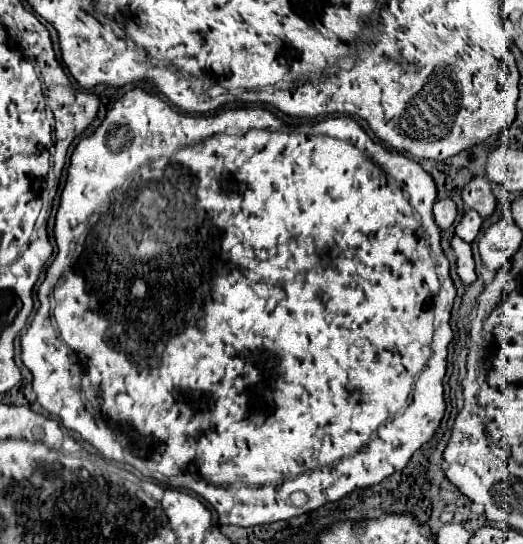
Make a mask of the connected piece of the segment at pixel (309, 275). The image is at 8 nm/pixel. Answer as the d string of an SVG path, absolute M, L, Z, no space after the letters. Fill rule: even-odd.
M134 87L134 89L130 89L130 91L128 91L128 93L126 93L126 95L122 95L122 97L120 97L120 99L118 99L118 101L116 101L116 103L114 103L114 107L112 107L112 109L110 109L110 111L108 111L108 113L106 113L106 117L104 117L104 121L102 121L102 123L100 123L100 127L96 127L96 129L94 129L94 133L90 133L90 135L86 135L86 137L82 137L82 139L80 139L80 143L78 143L78 145L76 145L76 149L74 149L74 153L72 153L72 157L70 157L70 167L68 167L68 179L66 179L66 185L64 185L64 191L62 191L62 197L60 197L60 207L58 207L58 213L56 213L56 225L54 225L54 235L56 235L56 245L58 245L58 253L57 253L57 256L56 256L56 258L55 258L55 260L54 260L54 261L53 261L53 262L52 262L52 265L50 265L50 266L49 266L49 267L48 267L48 268L47 268L47 270L46 270L46 275L45 275L45 279L44 279L44 281L43 281L43 282L42 282L42 284L41 284L41 285L40 285L40 287L39 287L39 289L38 289L38 291L37 291L37 297L38 297L38 300L39 300L39 302L40 302L40 309L38 309L38 313L36 313L36 315L34 315L34 319L32 319L32 323L30 323L30 327L28 327L28 329L26 329L26 333L24 333L24 335L20 335L20 347L22 347L22 355L20 355L20 357L22 357L22 363L24 363L24 365L26 365L26 367L28 367L28 369L30 369L30 373L32 373L32 377L34 377L34 381L32 381L32 385L34 385L34 391L36 391L36 397L38 397L38 403L40 403L40 405L42 405L42 407L44 407L44 409L46 409L46 411L48 411L48 413L50 413L50 415L56 415L56 417L60 417L60 421L62 421L62 425L64 425L64 427L66 427L66 429L70 429L70 431L74 431L74 433L78 433L78 435L80 435L80 437L82 437L82 439L84 439L84 441L88 441L88 443L89 443L89 445L85 445L85 446L84 446L84 445L82 445L82 446L81 446L81 445L80 445L80 451L76 451L76 453L64 453L64 455L78 455L78 457L84 457L84 455L88 455L88 457L94 457L94 459L98 459L98 461L104 461L104 463L110 463L110 465L114 465L114 467L118 467L118 469L120 469L120 471L128 471L128 473L132 473L132 475L134 475L134 477L138 477L138 479L140 479L140 477L145 477L145 478L146 478L146 477L147 477L147 478L148 478L148 479L151 479L151 480L153 480L153 481L156 481L156 482L159 482L159 483L164 483L164 484L167 484L167 485L169 485L169 486L171 486L171 487L173 487L173 488L177 488L177 489L179 489L179 488L181 488L181 486L184 486L184 487L186 487L186 489L192 489L192 491L194 491L194 493L198 493L198 495L200 495L200 497L204 497L204 499L206 499L206 501L208 501L208 503L210 503L210 505L212 505L212 507L214 507L214 509L216 509L216 511L218 511L218 517L220 517L220 523L222 523L222 525L238 525L238 527L252 527L252 525L262 525L262 523L274 523L274 521L282 521L282 519L292 519L292 517L298 517L298 515L302 515L302 513L308 513L308 511L314 511L314 509L318 509L318 507L322 507L322 505L326 505L326 503L332 503L332 501L340 501L340 499L342 499L342 497L346 497L346 495L348 495L348 493L352 493L352 491L356 491L356 489L366 489L366 487L372 487L372 485L378 485L378 483L380 483L380 481L382 481L382 479L386 479L386 477L388 477L388 475L392 475L392 473L396 473L396 471L400 471L400 469L404 469L404 467L406 467L406 463L408 463L408 461L410 461L410 457L412 457L412 455L414 455L414 451L418 451L418 449L420 449L420 447L422 447L422 445L426 445L426 443L428 443L428 441L430 441L430 439L432 439L432 437L434 437L434 433L436 433L436 429L438 429L438 425L440 425L440 421L442 421L442 417L444 417L444 411L446 411L446 403L444 403L444 387L442 387L442 379L444 379L444 373L446 373L446 368L447 368L447 355L448 355L448 345L450 345L450 343L451 343L451 341L452 341L452 337L454 337L454 335L452 335L452 328L451 328L451 324L450 324L450 319L451 319L451 311L452 311L452 305L453 305L453 300L454 300L454 298L455 298L455 297L456 297L456 289L455 289L455 287L454 287L454 284L453 284L453 281L452 281L452 278L451 278L451 277L450 277L450 275L449 275L449 274L450 274L450 262L449 262L449 260L448 260L448 259L447 259L447 258L446 258L446 255L444 255L444 251L442 251L442 247L440 247L440 229L438 229L438 227L436 227L436 223L434 223L434 217L432 217L432 207L434 207L434 203L436 203L436 185L434 185L434 179L432 179L432 177L430 177L430 175L428 175L428 173L426 173L426 171L424 171L424 169L422 169L422 167L420 167L420 165L418 165L418 163L416 163L416 161L412 161L412 159L408 159L408 157L404 157L404 155L400 155L400 153L392 153L392 151L388 151L388 149L384 149L384 147L378 147L378 145L374 145L374 143L372 143L372 141L370 141L370 137L368 137L368 135L366 135L366 133L364 133L364 131L362 131L362 127L360 127L360 125L358 125L358 123L356 123L356 121L354 121L354 119L350 119L350 117L330 117L330 119L324 119L324 121L318 121L318 123L316 123L316 125L312 125L312 127L310 127L310 129L312 129L312 131L316 131L316 133L320 133L320 135L312 135L312 133L310 133L310 131L295 131L295 129L294 129L294 128L293 128L293 127L290 127L290 126L288 126L288 125L286 125L286 124L285 124L285 123L283 123L283 122L282 122L282 121L281 121L281 120L280 120L280 119L278 119L278 118L277 118L277 117L275 117L275 116L274 116L274 115L273 115L273 114L272 114L272 113L271 113L271 112L270 112L270 111L268 111L268 110L265 110L265 109L264 109L264 108L263 108L263 107L261 107L261 106L254 106L254 107L249 107L249 108L240 108L240 109L228 109L228 111L220 111L220 113L214 113L214 115L200 115L200 117L194 117L194 115L186 115L186 113L178 113L178 111L174 111L174 109L172 109L172 107L170 107L170 105L168 105L168 103L164 103L164 101L162 101L162 99L160 99L160 97L158 97L158 95L152 95L152 93L148 93L148 91L144 91L144 89L142 89L142 87ZM142 181L145 181L145 182L146 182L146 187L137 187L137 186L138 186L138 184L139 184L139 183L140 183L140 182L142 182ZM190 187L192 187L192 189L194 189L194 191L196 191L196 201L180 201L180 197L182 197L182 199L184 199L184 197L188 197L188 195L190 195L190 197L192 197L192 195L194 195L194 193L192 193L192 189L190 189ZM198 201L200 201L200 205L202 205L202 209L204 209L204 211L206 211L206 213L208 213L208 219L210 219L210 221L212 221L212 225L210 225L210 223L196 223L196 225L194 225L194 231L176 231L176 233L172 233L172 231L168 231L168 225L174 225L174 227L178 227L178 225L180 225L180 223L188 223L188 221L198 221L198 217L200 217L200 211L198 211ZM158 223L160 223L160 227L162 227L162 231L148 231L148 225L152 225L152 227L154 227L154 225L158 225ZM348 455L350 455L350 457L354 457L354 463L338 463L338 461L340 461L340 459L344 459L344 457L348 457ZM296 491L302 491L302 493L304 493L304 495L306 495L306 497L308 497L308 501L306 501L306 503L304 503L304 505L302 505L302 507L296 507L296 505L294 505L294 503L292 503L292 501L290 501L290 495L292 495L292 493L296 493Z

